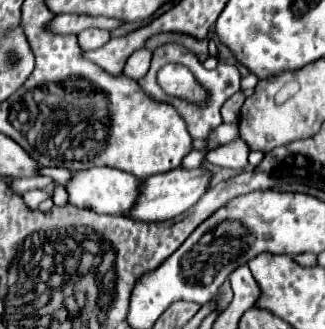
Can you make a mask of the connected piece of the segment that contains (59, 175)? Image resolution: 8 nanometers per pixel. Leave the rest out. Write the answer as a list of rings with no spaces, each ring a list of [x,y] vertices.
[[[39,168],[39,176],[45,174],[45,176],[51,176],[55,182],[63,184],[67,182],[67,178],[71,178],[71,172],[69,170],[63,170],[63,168]]]

